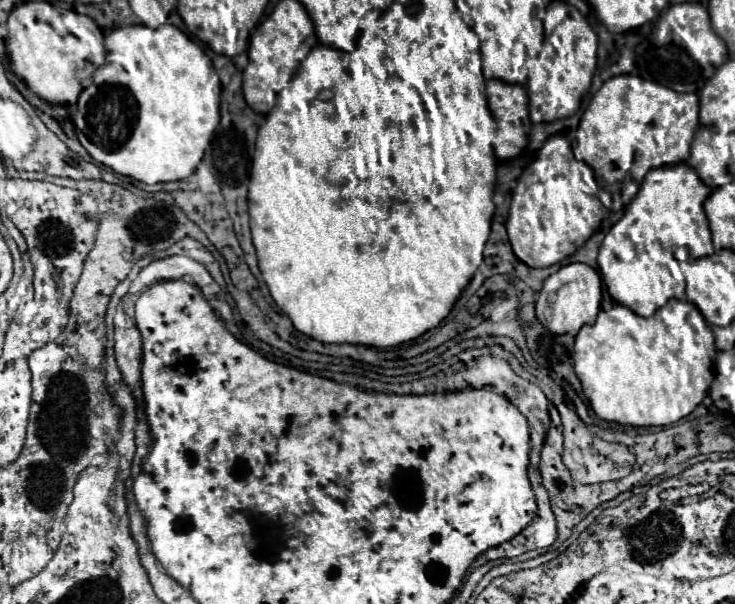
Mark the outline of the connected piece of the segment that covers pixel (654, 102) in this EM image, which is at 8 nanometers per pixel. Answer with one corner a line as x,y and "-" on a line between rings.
636,75
608,79
592,97
576,131
574,155
594,169
600,185
618,183
622,203
638,193
644,175
662,165
678,165
690,157
690,143
699,127
696,93
676,93

